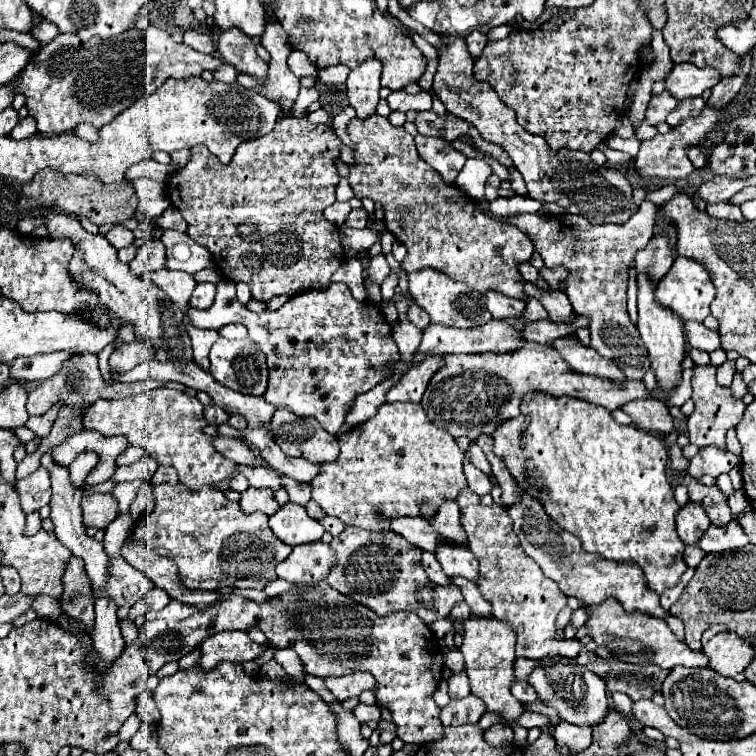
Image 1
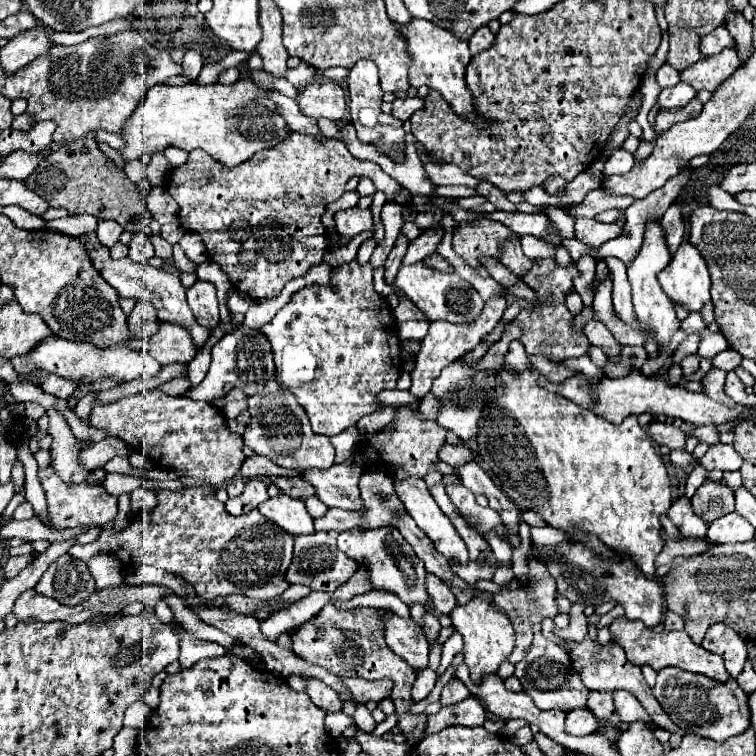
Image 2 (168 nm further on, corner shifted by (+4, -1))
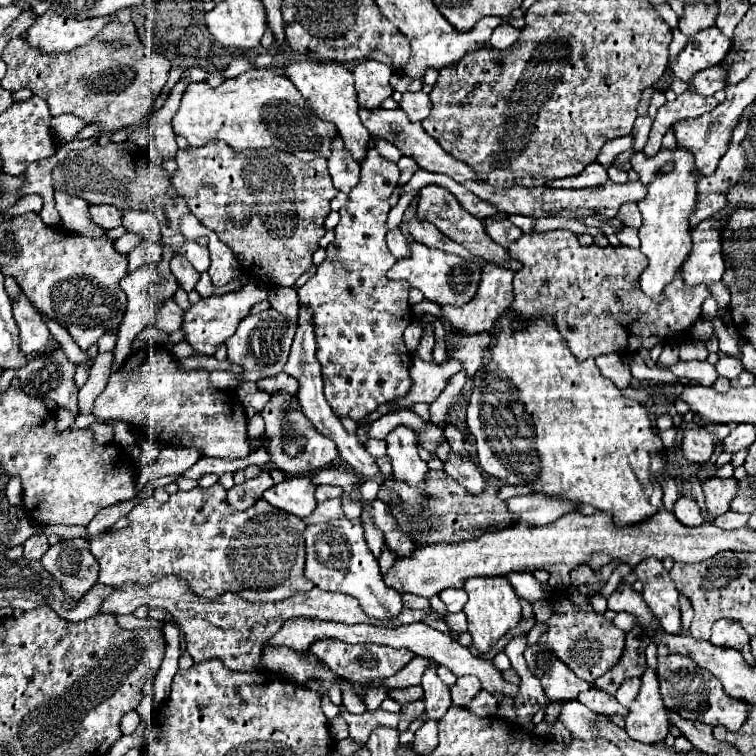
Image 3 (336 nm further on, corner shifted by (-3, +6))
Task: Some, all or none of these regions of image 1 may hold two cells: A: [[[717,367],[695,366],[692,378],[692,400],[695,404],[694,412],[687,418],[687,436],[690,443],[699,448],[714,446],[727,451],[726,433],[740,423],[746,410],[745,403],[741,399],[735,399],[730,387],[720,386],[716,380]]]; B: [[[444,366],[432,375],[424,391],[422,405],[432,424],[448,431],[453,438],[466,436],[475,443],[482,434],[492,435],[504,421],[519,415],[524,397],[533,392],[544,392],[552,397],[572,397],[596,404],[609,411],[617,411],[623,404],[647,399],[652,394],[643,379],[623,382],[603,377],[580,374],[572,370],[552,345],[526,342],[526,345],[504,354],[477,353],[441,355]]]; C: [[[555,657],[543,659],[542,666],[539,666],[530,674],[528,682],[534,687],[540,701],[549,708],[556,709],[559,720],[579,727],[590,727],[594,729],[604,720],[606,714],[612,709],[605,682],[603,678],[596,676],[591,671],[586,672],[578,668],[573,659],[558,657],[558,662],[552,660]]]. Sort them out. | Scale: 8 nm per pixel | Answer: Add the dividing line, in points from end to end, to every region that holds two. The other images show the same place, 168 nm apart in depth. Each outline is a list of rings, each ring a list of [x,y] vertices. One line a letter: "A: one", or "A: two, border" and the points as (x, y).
A: one
B: one
C: one

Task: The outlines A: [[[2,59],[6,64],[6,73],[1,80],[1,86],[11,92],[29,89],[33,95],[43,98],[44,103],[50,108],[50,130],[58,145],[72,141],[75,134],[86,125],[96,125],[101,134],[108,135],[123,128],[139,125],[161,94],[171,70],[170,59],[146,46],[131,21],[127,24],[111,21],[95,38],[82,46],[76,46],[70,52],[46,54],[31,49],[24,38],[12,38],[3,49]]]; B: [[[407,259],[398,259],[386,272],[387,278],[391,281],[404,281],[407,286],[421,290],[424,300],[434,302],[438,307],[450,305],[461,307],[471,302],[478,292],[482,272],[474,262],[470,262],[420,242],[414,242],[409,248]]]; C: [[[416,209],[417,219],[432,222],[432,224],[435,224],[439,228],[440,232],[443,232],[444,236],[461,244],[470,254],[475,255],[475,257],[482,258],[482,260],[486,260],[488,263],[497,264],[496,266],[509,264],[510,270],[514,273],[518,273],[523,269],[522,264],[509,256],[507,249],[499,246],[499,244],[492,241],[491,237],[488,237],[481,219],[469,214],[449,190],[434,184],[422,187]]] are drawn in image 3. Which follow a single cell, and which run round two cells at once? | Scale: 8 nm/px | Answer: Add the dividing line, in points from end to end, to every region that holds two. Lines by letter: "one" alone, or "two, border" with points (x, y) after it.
A: two, border (52, 117), (69, 112), (78, 116), (86, 124)
B: one
C: one

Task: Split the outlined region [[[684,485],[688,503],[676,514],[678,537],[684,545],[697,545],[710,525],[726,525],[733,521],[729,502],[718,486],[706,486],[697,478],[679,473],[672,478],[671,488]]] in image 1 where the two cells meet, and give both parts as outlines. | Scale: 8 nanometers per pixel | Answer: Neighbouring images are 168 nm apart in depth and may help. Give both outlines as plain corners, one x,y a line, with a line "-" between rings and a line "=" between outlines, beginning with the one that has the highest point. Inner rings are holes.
679,473
672,478
671,488
676,489
681,485
687,488
689,502
700,504
708,514
708,519
712,521
712,525
726,525
733,521
729,502
723,491
718,489
718,486
706,486
697,478
=
689,501
676,514
675,523
678,537
684,545
697,545
704,531
712,525
704,508

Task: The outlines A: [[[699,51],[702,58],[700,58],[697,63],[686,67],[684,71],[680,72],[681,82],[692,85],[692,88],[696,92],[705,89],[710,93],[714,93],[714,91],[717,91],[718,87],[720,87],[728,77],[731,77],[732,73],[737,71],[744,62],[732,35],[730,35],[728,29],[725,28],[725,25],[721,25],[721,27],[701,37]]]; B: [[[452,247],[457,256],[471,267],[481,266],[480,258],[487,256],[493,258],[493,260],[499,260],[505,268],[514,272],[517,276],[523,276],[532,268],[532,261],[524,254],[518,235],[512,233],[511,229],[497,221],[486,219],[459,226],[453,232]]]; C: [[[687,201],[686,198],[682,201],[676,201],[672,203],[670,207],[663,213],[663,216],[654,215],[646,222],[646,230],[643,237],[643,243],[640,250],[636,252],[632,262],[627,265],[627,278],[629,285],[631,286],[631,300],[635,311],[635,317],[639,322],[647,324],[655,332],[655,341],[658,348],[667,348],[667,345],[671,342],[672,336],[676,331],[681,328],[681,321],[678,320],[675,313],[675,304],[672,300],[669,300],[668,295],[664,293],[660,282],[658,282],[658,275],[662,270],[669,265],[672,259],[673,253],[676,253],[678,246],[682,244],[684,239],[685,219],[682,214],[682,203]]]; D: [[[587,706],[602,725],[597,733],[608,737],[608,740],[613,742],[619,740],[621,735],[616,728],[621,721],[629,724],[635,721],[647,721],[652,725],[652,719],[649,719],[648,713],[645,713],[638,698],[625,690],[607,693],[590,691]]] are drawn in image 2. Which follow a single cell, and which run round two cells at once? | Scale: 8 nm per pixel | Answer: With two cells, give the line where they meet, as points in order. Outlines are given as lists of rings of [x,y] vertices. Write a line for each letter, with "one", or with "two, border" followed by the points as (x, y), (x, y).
A: two, border (734, 44), (725, 47), (718, 53), (702, 58)
B: two, border (517, 238), (508, 239), (501, 246), (499, 259)
C: two, border (661, 216), (659, 220), (664, 231), (666, 245), (672, 254)
D: two, border (613, 692), (612, 704), (621, 720)

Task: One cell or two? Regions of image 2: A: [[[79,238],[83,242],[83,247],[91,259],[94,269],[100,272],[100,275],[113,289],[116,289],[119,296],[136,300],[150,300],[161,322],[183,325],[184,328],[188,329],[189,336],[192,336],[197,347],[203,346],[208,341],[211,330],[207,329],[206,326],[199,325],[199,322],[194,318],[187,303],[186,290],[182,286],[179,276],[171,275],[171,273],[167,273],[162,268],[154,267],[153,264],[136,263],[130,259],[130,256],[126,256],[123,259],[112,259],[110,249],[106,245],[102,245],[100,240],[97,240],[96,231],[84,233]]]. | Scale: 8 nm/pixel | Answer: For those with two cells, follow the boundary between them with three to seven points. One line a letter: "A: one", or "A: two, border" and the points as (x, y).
A: one

